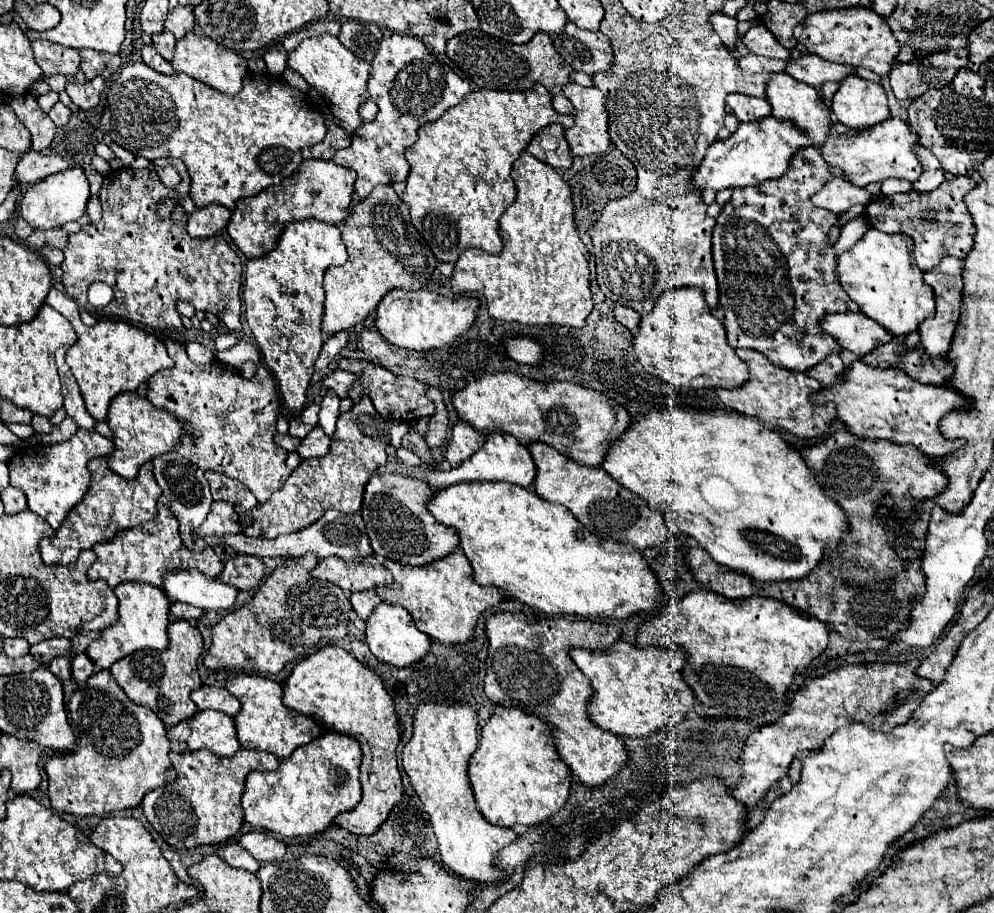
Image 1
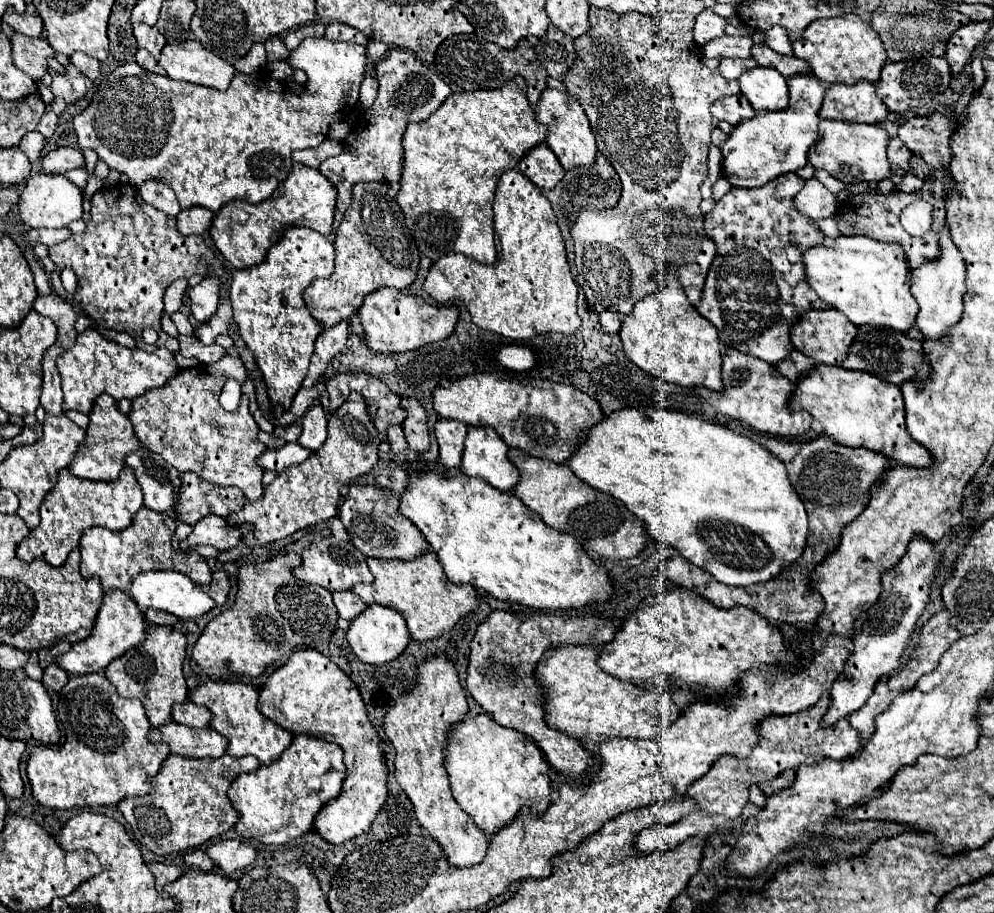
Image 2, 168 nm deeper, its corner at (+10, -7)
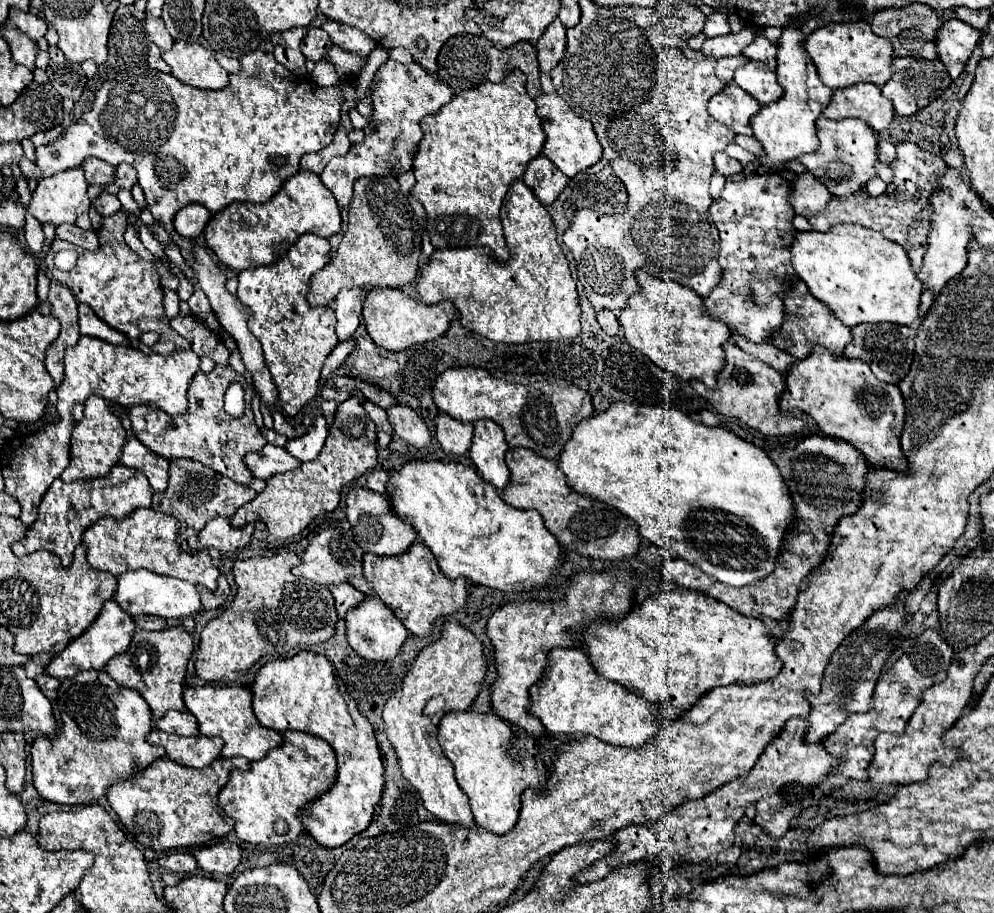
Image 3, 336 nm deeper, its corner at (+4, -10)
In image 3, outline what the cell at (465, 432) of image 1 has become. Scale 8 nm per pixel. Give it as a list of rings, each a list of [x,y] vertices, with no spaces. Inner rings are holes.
[[[439,412],[435,418],[435,438],[447,454],[467,454],[471,448],[473,424]]]

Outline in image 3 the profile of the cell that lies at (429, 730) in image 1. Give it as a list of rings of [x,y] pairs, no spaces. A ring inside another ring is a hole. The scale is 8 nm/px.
[[[443,622],[441,638],[427,644],[423,652],[417,654],[409,672],[403,678],[403,688],[397,694],[391,694],[383,708],[385,732],[399,756],[403,776],[417,788],[425,808],[447,824],[475,826],[475,822],[471,820],[467,796],[463,796],[463,790],[453,776],[453,764],[443,754],[437,742],[437,724],[443,714],[451,710],[467,710],[477,698],[485,676],[487,658],[483,654],[483,644],[477,640],[477,636],[459,622]],[[435,696],[441,696],[445,700],[445,706],[437,714],[427,716],[425,706]]]

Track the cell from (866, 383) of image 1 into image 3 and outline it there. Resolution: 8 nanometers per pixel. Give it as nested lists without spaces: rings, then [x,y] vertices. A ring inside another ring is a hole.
[[[817,346],[811,356],[789,366],[779,408],[803,410],[817,422],[825,436],[853,444],[875,468],[901,470],[907,466],[899,448],[899,436],[905,420],[901,390],[895,384],[879,382],[869,366],[859,358],[851,360],[845,356],[833,356],[825,348]]]

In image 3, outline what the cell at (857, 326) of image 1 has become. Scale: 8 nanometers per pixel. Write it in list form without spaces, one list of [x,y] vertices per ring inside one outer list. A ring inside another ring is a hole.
[[[787,278],[787,286],[789,286],[789,290],[783,298],[785,318],[783,318],[781,328],[771,332],[771,344],[775,348],[791,354],[795,360],[803,360],[805,356],[809,356],[813,352],[813,346],[817,346],[817,344],[825,346],[835,356],[843,356],[843,348],[851,342],[851,330],[845,324],[839,324],[839,320],[835,320],[831,316],[831,312],[827,312],[827,308],[811,296],[811,292],[807,290],[807,286],[801,280]]]

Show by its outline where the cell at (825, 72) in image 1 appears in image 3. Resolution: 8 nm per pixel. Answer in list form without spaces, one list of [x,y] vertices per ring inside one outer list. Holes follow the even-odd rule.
[[[755,32],[755,40],[743,50],[743,56],[747,56],[749,60],[759,60],[767,64],[771,70],[777,68],[775,54],[777,54],[777,46],[771,44],[763,34],[757,34],[757,32]]]

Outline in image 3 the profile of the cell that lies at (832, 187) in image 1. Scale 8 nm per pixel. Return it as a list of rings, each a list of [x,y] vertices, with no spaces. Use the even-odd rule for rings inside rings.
[[[809,172],[797,174],[795,180],[791,182],[793,194],[789,196],[791,206],[795,214],[801,216],[811,216],[815,212],[821,212],[827,206],[827,200],[831,200],[831,192]]]

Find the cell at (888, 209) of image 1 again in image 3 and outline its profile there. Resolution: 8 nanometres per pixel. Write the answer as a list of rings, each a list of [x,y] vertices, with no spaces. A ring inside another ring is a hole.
[[[901,142],[897,144],[897,156],[893,160],[893,186],[895,186],[893,194],[885,192],[881,196],[871,196],[865,190],[860,190],[848,198],[833,196],[831,202],[825,206],[825,210],[813,214],[809,222],[815,230],[827,230],[833,224],[841,222],[841,224],[861,224],[865,228],[881,232],[887,240],[905,248],[915,272],[919,272],[927,250],[927,230],[931,222],[931,204],[927,204],[927,196],[935,188],[935,184],[929,182],[929,176],[935,174],[937,178],[941,178],[943,172],[947,172],[947,164],[941,156],[931,154],[913,142]]]

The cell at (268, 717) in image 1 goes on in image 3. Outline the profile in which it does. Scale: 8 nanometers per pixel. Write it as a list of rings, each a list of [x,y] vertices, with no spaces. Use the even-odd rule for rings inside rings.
[[[195,686],[183,690],[183,702],[187,712],[197,718],[199,734],[217,736],[223,740],[223,758],[243,756],[247,760],[259,760],[269,750],[283,742],[279,732],[262,727],[251,708],[251,690],[243,686]]]

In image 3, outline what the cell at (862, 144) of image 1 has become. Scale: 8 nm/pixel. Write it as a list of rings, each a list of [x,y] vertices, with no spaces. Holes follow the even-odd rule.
[[[819,116],[817,120],[817,136],[819,148],[813,154],[807,154],[807,170],[827,184],[827,190],[835,196],[851,196],[865,186],[869,178],[875,176],[875,162],[877,162],[877,138],[863,120],[827,120]]]

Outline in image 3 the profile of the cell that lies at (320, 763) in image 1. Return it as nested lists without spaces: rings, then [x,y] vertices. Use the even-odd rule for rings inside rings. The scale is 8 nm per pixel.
[[[283,732],[281,746],[269,750],[263,760],[251,762],[249,770],[229,772],[229,782],[219,792],[219,806],[235,820],[235,834],[239,840],[263,846],[285,844],[303,832],[301,808],[331,788],[335,768],[335,752],[325,740],[303,732]],[[277,818],[289,822],[289,832],[283,836],[277,836],[273,830]]]

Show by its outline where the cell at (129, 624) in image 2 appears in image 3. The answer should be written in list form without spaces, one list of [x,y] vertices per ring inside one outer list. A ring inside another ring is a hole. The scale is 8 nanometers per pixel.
[[[107,600],[101,608],[101,612],[97,614],[97,618],[91,622],[91,626],[77,638],[73,638],[67,648],[57,654],[47,666],[45,666],[45,674],[49,676],[55,676],[59,680],[65,680],[65,678],[71,678],[75,676],[77,672],[83,672],[83,670],[103,670],[105,668],[105,662],[111,660],[113,656],[125,652],[131,644],[131,638],[133,638],[133,632],[135,632],[135,622],[131,620],[131,616],[127,616],[119,604],[115,604],[113,600]]]

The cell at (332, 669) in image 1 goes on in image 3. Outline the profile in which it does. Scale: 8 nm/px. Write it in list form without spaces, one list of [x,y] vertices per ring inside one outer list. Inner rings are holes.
[[[299,652],[285,660],[271,660],[259,668],[251,684],[251,694],[253,712],[261,726],[275,732],[299,730],[315,734],[329,742],[337,756],[337,780],[325,794],[303,806],[303,828],[325,848],[343,846],[355,834],[363,832],[381,800],[385,770],[373,728],[371,724],[355,726],[347,710],[347,700],[339,692],[333,664],[315,652]]]

